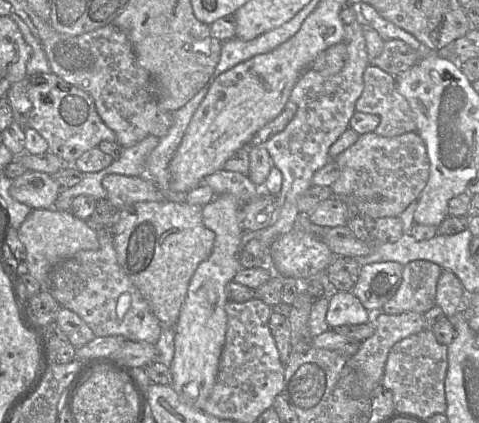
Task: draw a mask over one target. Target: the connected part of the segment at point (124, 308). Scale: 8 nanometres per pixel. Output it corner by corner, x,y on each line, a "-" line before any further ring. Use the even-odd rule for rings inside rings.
95,231
100,243
98,250
83,250
72,257
58,262
48,278
48,291
61,307
75,312
89,326
95,337
122,336
129,341
145,341
156,344
162,324
151,311
147,301
120,268
113,243
113,234

